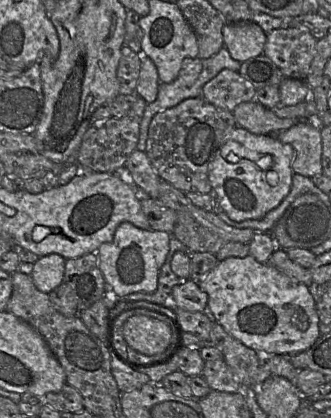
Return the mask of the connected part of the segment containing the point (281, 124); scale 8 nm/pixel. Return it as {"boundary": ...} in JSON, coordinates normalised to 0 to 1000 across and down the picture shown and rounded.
{"boundary":[[[779,244],[728,246],[707,261],[701,270],[719,301],[779,323],[834,323],[852,313],[864,313],[870,306],[906,289],[940,289],[885,282],[846,282],[834,278],[819,261],[804,258]]]}

